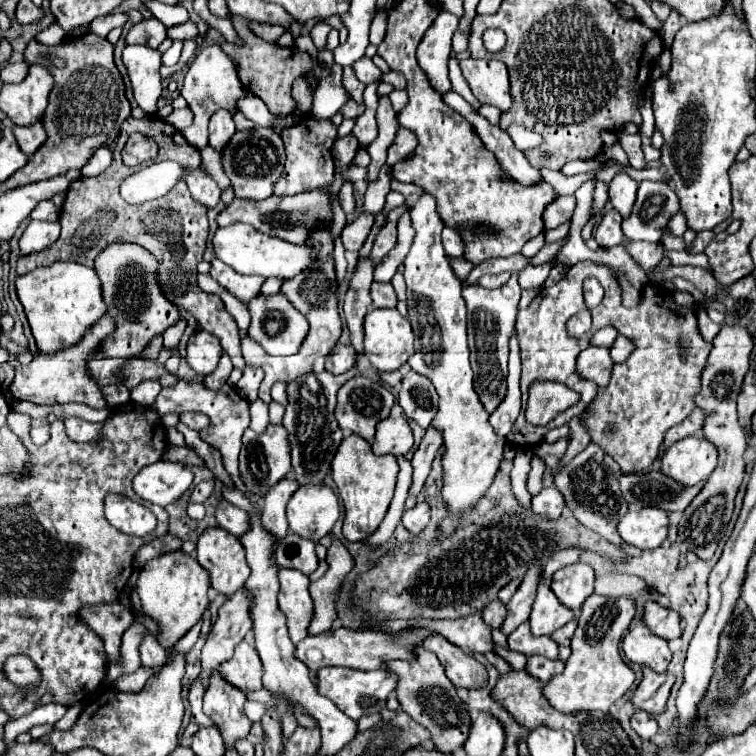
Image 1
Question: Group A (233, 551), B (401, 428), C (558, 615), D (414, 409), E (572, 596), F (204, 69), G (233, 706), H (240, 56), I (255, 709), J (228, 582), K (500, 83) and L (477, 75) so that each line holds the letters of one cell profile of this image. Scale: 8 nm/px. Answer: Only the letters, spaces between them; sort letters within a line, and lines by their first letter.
A J
B
C
D
E
F
G
H
I
K L

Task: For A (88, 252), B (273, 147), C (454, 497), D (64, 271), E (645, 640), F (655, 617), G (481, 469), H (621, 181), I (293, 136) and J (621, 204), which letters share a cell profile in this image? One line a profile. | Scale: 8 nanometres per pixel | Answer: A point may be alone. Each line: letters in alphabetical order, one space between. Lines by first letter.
A
B
C G
D
E
F
H J
I

